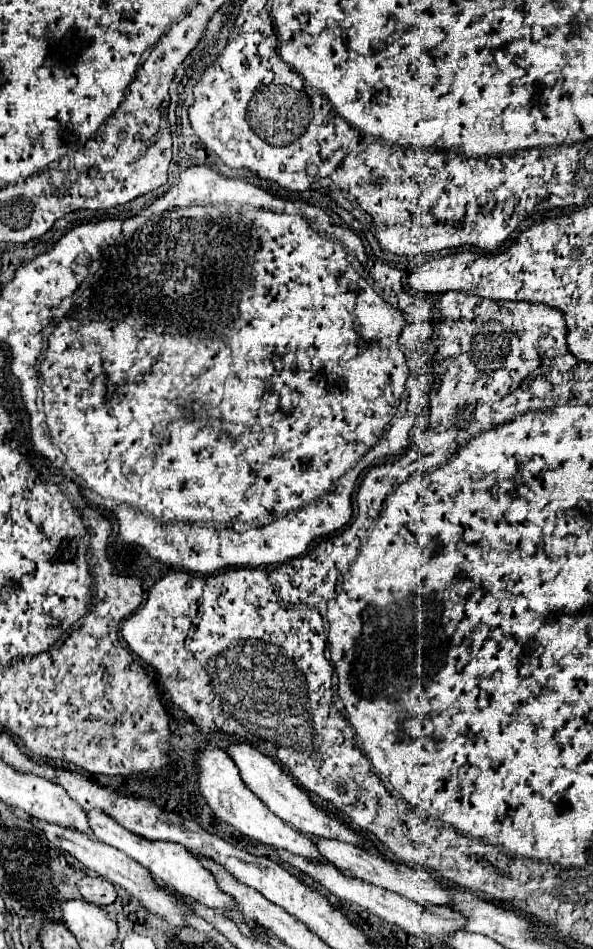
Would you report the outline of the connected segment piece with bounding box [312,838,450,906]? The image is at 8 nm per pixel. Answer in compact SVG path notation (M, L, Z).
M312 838L312 842L318 846L318 852L324 856L324 860L328 860L330 864L334 864L340 870L346 870L350 876L354 878L362 878L366 882L372 882L376 886L382 886L386 890L392 890L396 894L402 894L422 906L430 906L430 904L438 904L438 906L448 906L450 898L448 892L444 890L440 878L424 868L410 868L406 864L390 864L378 856L370 856L366 854L362 848L358 846L350 846L348 842L336 842L332 838Z

